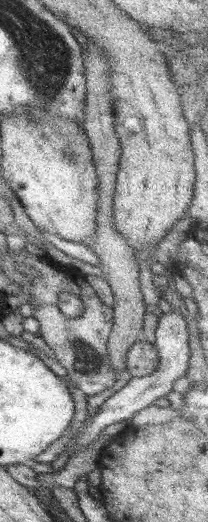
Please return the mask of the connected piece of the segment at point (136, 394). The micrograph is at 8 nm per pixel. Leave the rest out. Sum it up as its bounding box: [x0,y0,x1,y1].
[70,307,191,456]

